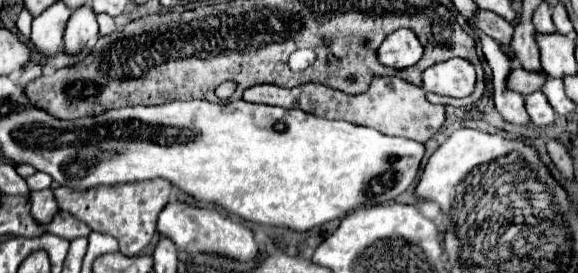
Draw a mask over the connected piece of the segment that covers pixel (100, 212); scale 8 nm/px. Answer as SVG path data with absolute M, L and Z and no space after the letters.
M167 179L123 183L113 187L93 187L89 191L71 191L69 187L57 187L55 199L61 211L71 213L79 221L91 227L91 231L113 235L119 241L119 251L127 257L137 257L151 243L155 235L157 215L171 201L173 185Z

